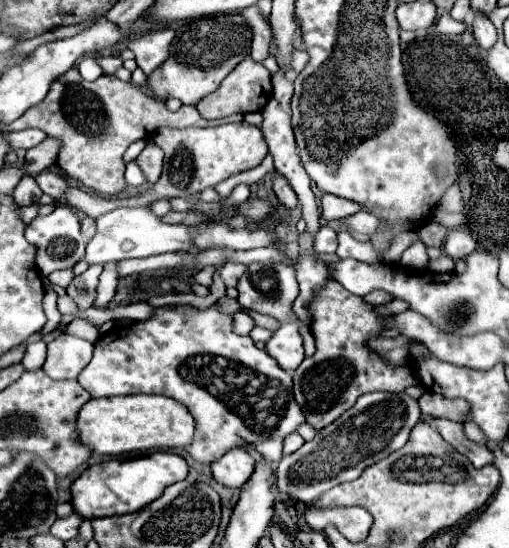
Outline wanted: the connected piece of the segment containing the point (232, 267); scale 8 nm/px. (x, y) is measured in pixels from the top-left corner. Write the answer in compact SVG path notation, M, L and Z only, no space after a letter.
M226 263L220 271L226 287L236 287L238 279L246 273L246 269L248 269L248 265L242 265L242 263Z

